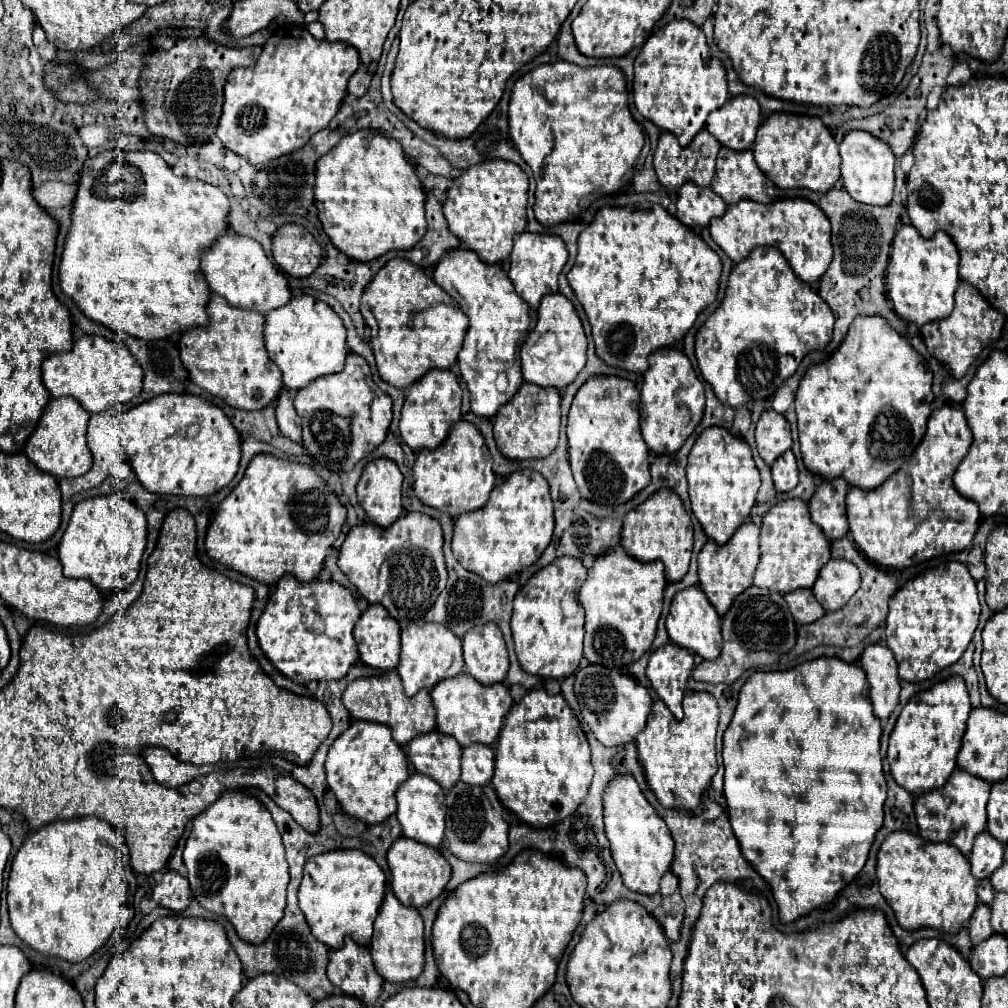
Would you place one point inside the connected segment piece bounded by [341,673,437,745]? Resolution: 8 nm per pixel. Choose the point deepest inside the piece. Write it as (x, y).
(381, 699)

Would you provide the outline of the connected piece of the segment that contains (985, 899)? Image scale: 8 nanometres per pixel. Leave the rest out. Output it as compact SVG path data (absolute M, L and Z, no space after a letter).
M989 879L979 881L977 895L979 895L979 901L981 901L981 903L991 905L991 901L993 901L993 897L995 897L995 889L993 889L993 885L991 885L991 881L989 881Z

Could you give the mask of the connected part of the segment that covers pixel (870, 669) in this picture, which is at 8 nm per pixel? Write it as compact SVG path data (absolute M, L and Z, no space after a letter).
M881 643L867 645L859 665L865 669L869 685L871 685L871 703L873 713L885 721L895 705L899 703L899 677L897 677L897 661L889 647Z

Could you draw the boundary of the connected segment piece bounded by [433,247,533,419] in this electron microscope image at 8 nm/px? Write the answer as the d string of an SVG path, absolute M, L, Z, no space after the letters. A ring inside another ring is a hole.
M459 247L447 251L435 265L433 279L461 305L463 313L469 319L469 331L459 351L457 365L471 395L471 411L479 417L491 419L503 403L515 397L517 389L523 383L519 349L533 327L531 307L515 293L513 283L501 265L481 261L479 255L471 249ZM499 373L507 373L509 377L509 385L505 391L499 391L495 387L495 379Z

